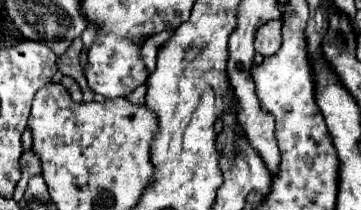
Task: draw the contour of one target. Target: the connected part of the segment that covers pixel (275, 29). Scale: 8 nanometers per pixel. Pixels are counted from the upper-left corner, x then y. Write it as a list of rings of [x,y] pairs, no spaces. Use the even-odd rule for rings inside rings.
[[[268,20],[266,24],[262,24],[262,28],[256,32],[256,38],[254,38],[254,48],[258,54],[272,56],[280,48],[282,44],[280,28],[282,28],[280,20]]]

